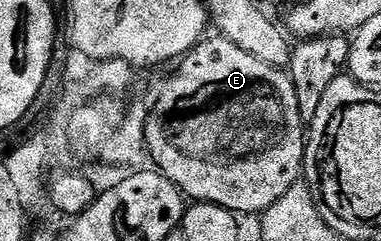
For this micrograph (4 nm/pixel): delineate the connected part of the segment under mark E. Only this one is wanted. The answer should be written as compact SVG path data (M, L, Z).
M222 37L204 38L196 47L184 55L181 62L174 68L175 76L163 87L155 108L147 111L147 124L145 125L145 151L156 168L162 171L173 185L177 185L188 200L201 203L221 205L225 209L243 215L255 215L268 211L293 185L300 182L303 175L303 153L305 150L305 124L301 117L301 109L297 105L297 93L291 84L291 76L286 70L265 65L265 61L257 61L253 53L245 53L245 49L237 49L233 41Z

